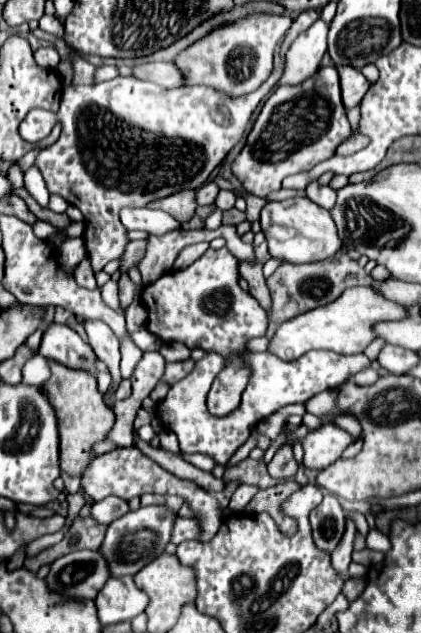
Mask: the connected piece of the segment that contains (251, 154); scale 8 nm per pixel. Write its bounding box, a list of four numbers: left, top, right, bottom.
[231,67,351,197]

